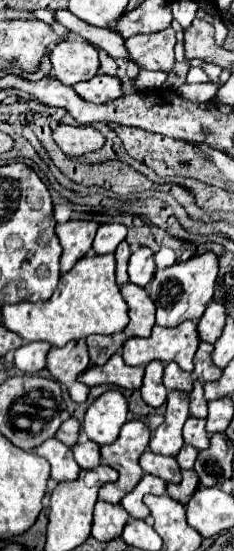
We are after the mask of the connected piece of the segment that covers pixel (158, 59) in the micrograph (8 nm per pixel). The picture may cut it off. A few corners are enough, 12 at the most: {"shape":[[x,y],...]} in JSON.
{"shape":[[175,30],[125,40],[131,60],[169,72],[175,64]]}

